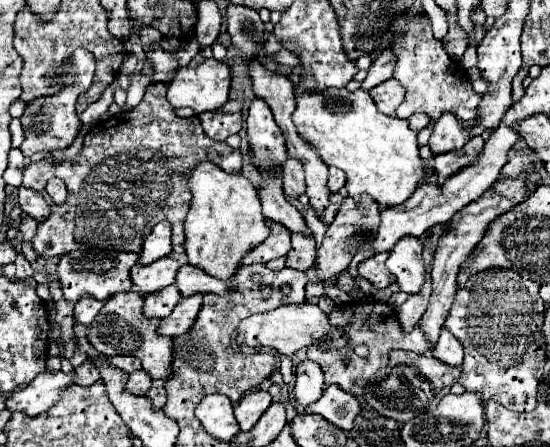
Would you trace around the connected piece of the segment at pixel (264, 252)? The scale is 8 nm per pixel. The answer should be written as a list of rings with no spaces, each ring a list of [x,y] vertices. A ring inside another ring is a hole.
[[[269,221],[267,225],[271,229],[269,237],[261,245],[257,245],[251,253],[247,253],[247,257],[243,259],[243,265],[267,263],[271,259],[287,255],[287,251],[291,249],[291,233],[289,233],[289,229],[285,229],[283,225],[279,225],[275,221]]]

